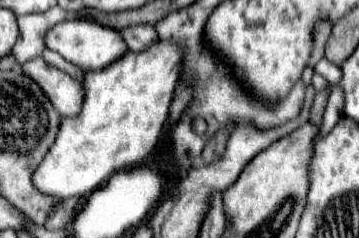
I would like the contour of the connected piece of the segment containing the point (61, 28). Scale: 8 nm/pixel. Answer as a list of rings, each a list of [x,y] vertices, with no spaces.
[[[72,19],[72,21],[62,21],[58,25],[54,25],[46,37],[44,43],[48,49],[60,53],[66,61],[82,67],[84,71],[96,71],[96,69],[104,69],[108,63],[116,61],[116,57],[120,57],[122,53],[126,53],[126,45],[120,37],[120,33],[112,27],[104,27],[100,23],[90,23],[90,21],[82,21],[82,19]]]

